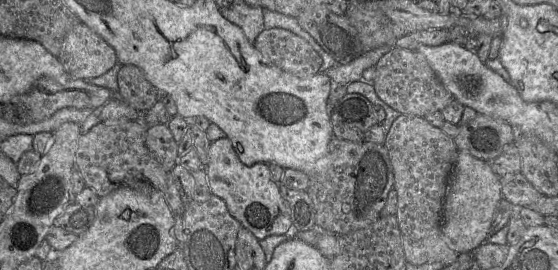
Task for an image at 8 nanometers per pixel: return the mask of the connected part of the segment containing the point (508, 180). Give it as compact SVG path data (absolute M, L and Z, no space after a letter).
M521 172L507 174L500 182L502 198L514 206L530 207L542 196Z

